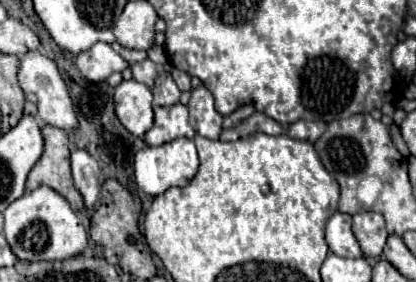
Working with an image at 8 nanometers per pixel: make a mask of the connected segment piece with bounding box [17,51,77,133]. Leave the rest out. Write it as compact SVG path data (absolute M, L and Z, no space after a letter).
M27 51L25 55L21 55L21 65L19 65L17 77L19 77L19 85L23 87L25 97L37 105L39 117L43 119L43 123L65 129L69 133L77 127L77 117L73 111L73 103L71 103L67 85L61 77L57 65L49 57L41 55L39 51Z

